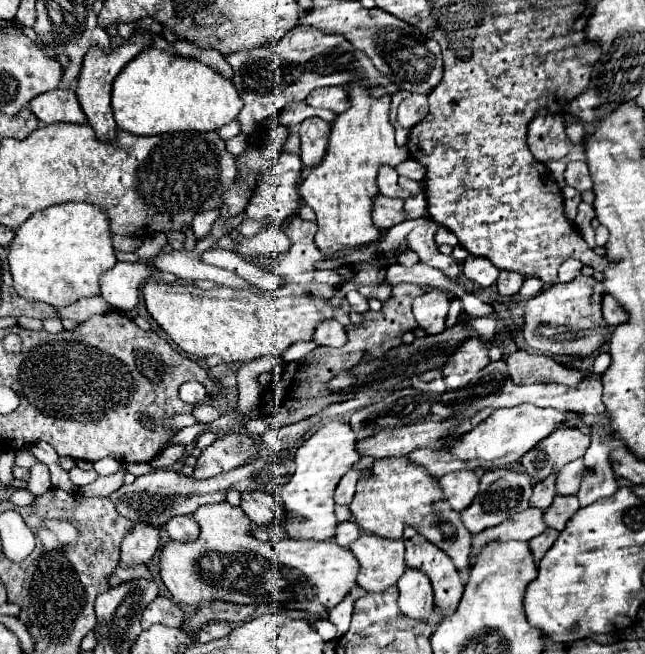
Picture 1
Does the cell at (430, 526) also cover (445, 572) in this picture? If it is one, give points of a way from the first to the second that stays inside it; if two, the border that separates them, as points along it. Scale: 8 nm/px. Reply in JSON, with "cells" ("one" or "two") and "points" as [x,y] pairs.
{"cells":"two","points":[[402,539],[406,526],[414,527],[417,533],[426,537],[433,545],[442,549],[451,558],[453,565],[458,569],[459,575],[464,580]]}

